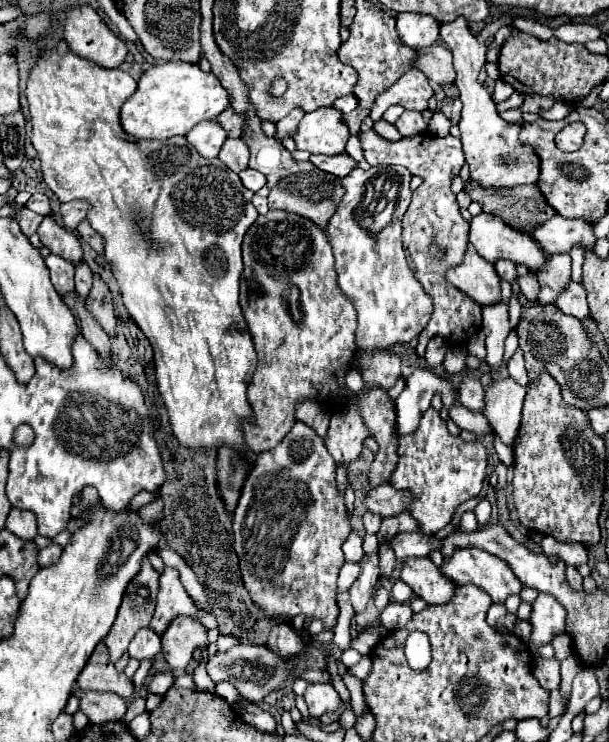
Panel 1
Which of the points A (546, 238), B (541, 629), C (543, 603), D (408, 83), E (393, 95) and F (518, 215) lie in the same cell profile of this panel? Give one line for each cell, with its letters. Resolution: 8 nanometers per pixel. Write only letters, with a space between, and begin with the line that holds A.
A
B C
D E
F

